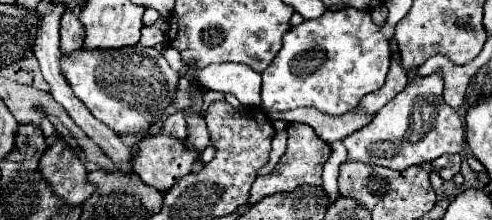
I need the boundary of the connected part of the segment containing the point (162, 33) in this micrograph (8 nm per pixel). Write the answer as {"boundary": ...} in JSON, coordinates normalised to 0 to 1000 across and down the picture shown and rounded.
{"boundary":[[[319,91],[311,118],[287,136],[287,182],[283,191],[291,209],[315,209],[323,191],[335,191],[339,182],[339,127],[343,127],[343,109],[335,91]]]}

